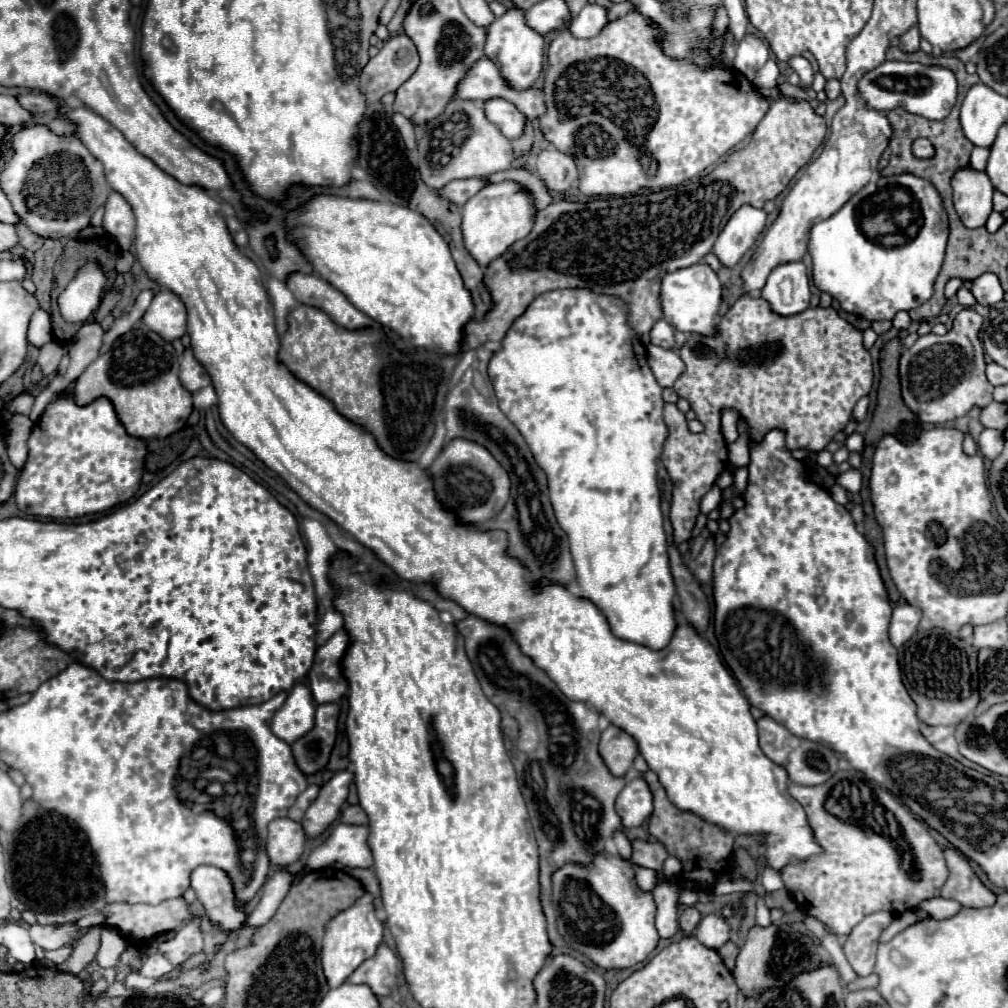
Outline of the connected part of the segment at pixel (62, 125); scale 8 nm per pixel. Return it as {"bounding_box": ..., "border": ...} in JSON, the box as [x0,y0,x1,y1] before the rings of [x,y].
{"bounding_box":[49,117,75,135],"border":[[[55,117],[51,123],[49,123],[51,131],[57,133],[57,135],[67,135],[67,133],[75,133],[75,125],[69,123],[67,119],[61,119],[61,117]]]}

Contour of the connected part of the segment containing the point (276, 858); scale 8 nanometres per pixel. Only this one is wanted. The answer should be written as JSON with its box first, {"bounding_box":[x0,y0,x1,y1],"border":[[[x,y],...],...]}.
{"bounding_box":[267,817,305,867],"border":[[[279,817],[269,823],[269,839],[267,839],[267,855],[273,865],[287,867],[297,861],[303,853],[305,831],[301,823]]]}

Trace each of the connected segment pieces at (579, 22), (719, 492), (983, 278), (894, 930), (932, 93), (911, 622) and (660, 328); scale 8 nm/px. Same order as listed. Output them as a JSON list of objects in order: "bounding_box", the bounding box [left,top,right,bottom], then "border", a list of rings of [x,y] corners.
[{"bounding_box":[569,3,607,39],"border":[[[587,3],[585,9],[581,9],[581,15],[579,19],[575,19],[569,29],[575,37],[581,37],[581,39],[589,39],[589,37],[595,37],[607,23],[607,9],[601,7],[601,5],[591,5]]]},{"bounding_box":[701,485,723,515],"border":[[[713,485],[711,491],[701,501],[701,513],[709,515],[713,509],[717,509],[721,505],[721,501],[723,501],[723,489],[717,487],[717,485]]]},{"bounding_box":[971,273,1003,307],"border":[[[983,273],[977,279],[973,279],[971,293],[975,295],[977,303],[987,305],[987,307],[1003,301],[1003,289],[1001,289],[999,277],[995,273]]]},{"bounding_box":[881,911,917,943],"border":[[[907,911],[907,913],[895,917],[893,923],[883,931],[883,935],[881,935],[881,943],[891,941],[897,933],[901,933],[901,931],[907,929],[907,927],[911,927],[913,923],[917,923],[917,913],[915,913],[915,911]]]},{"bounding_box":[857,61,957,119],"border":[[[885,61],[879,67],[867,71],[857,83],[857,91],[869,109],[885,111],[885,109],[905,109],[909,113],[927,117],[927,119],[945,119],[955,105],[957,81],[949,69],[925,67],[921,63],[901,63],[901,61]]]},{"bounding_box":[889,603,921,647],"border":[[[909,603],[897,605],[893,609],[891,625],[889,625],[889,639],[895,647],[901,647],[905,641],[911,639],[911,635],[917,631],[921,619],[921,611]]]},{"bounding_box":[651,319,675,349],"border":[[[659,319],[653,329],[651,329],[651,343],[653,345],[659,345],[663,349],[671,349],[673,343],[675,343],[675,329],[665,321],[665,319]]]}]

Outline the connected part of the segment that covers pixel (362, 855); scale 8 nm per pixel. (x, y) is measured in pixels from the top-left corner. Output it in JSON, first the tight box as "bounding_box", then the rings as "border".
{"bounding_box":[307,823,373,869],"border":[[[337,823],[331,835],[311,851],[307,869],[323,869],[331,863],[345,867],[373,867],[373,855],[367,845],[369,829],[363,825]]]}

